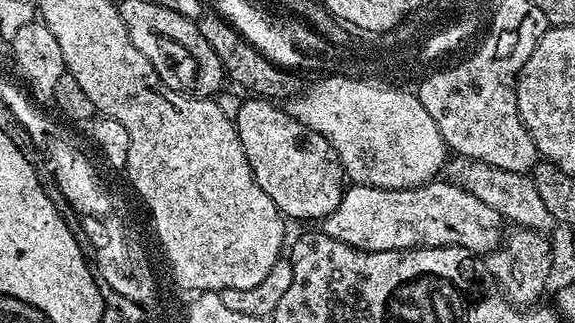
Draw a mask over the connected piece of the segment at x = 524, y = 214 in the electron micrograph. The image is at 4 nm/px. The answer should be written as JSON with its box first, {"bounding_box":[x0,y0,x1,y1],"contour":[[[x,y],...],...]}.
{"bounding_box":[447,160,555,235],"contour":[[[453,160],[448,163],[447,174],[471,196],[483,200],[483,204],[495,208],[495,212],[501,214],[506,223],[514,222],[514,227],[522,230],[534,230],[540,234],[548,235],[549,229],[555,226],[551,211],[543,205],[543,199],[535,189],[532,177],[529,174],[519,172],[507,172],[503,168],[495,168],[491,164],[483,164],[472,160]]]}

